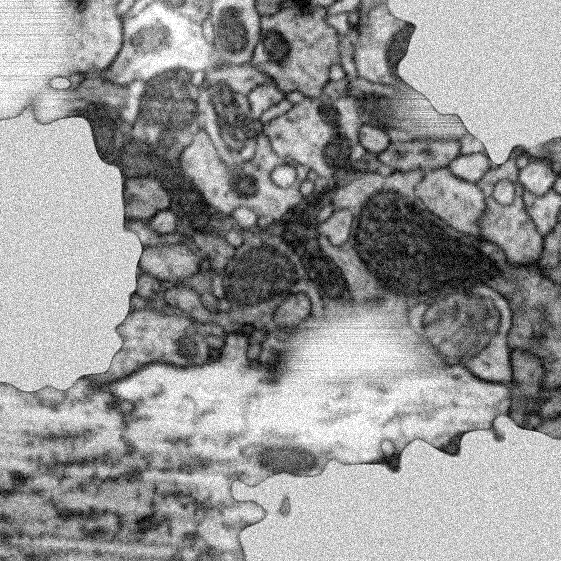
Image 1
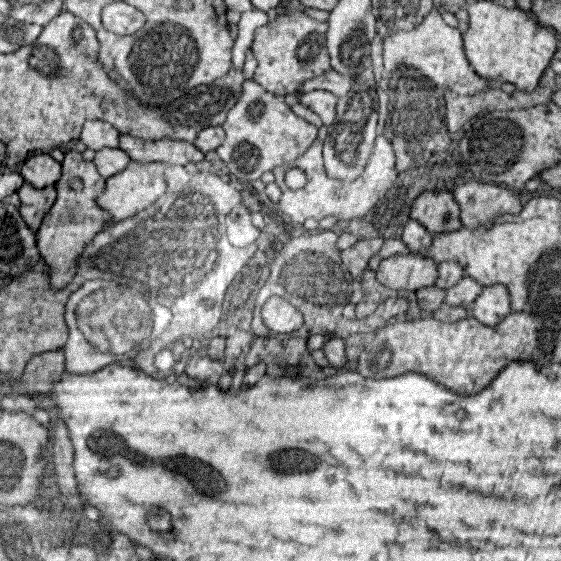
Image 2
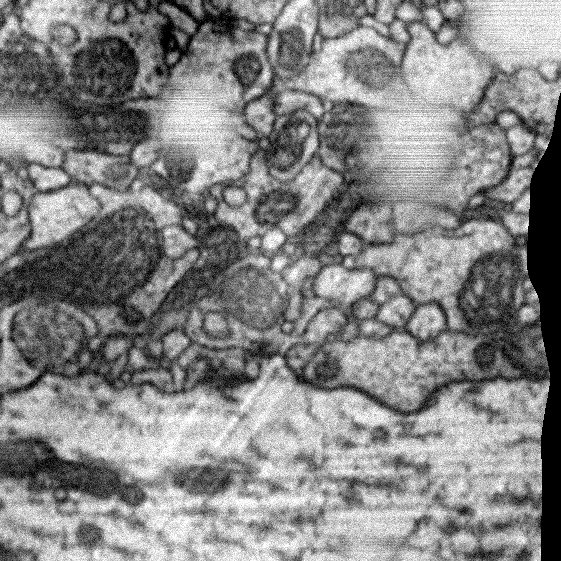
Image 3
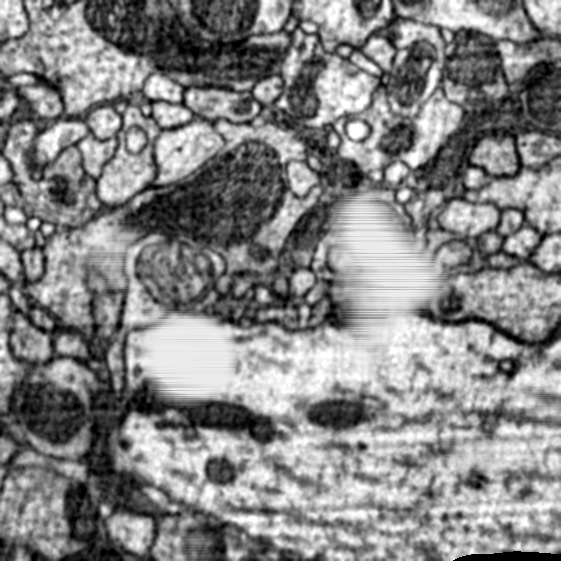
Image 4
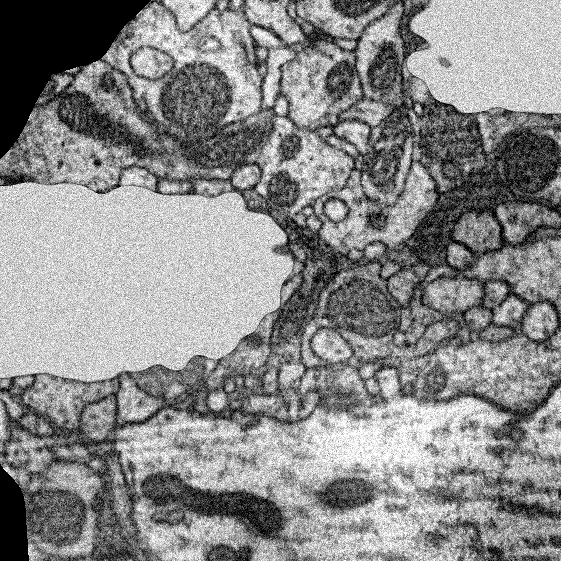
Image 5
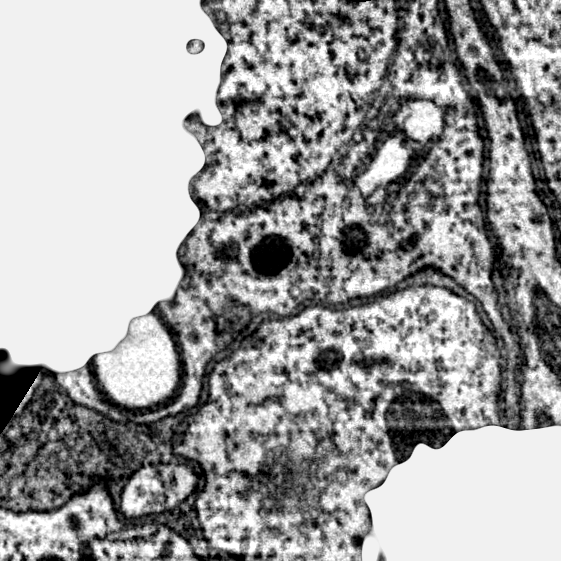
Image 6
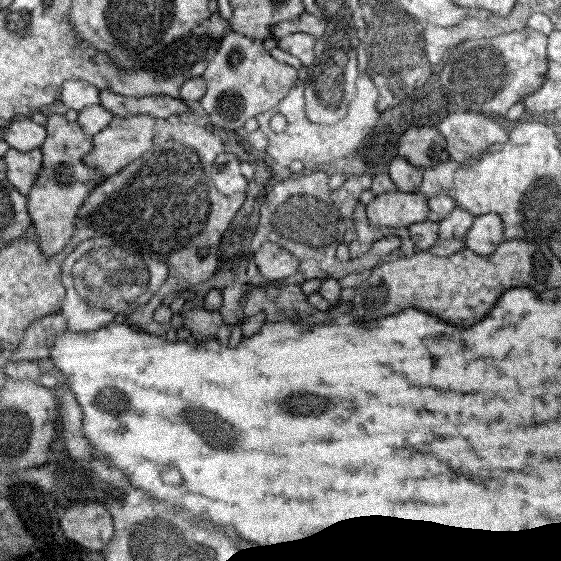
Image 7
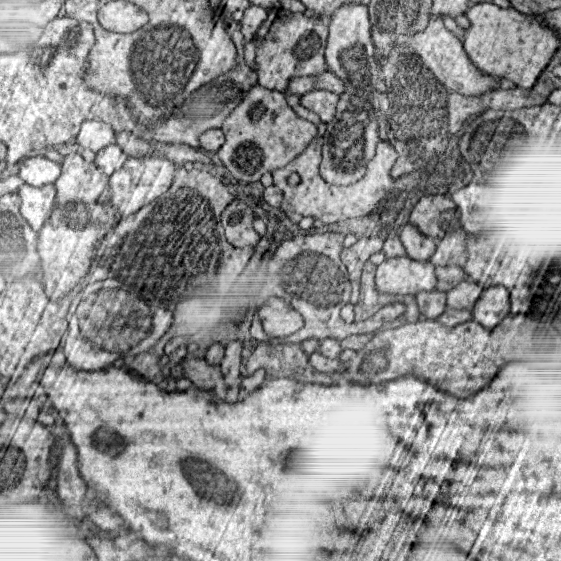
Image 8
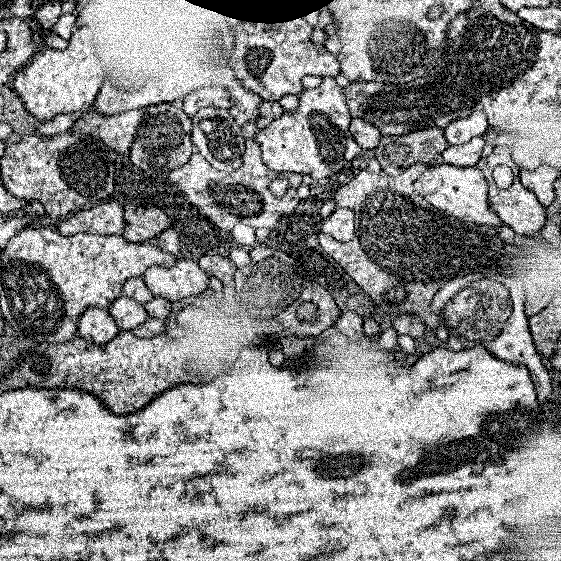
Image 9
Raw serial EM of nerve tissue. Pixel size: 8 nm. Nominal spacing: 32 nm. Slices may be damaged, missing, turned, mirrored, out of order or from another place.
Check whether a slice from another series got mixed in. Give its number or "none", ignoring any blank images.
6

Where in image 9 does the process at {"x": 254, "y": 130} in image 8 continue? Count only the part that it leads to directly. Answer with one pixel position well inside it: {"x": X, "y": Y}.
{"x": 314, "y": 140}

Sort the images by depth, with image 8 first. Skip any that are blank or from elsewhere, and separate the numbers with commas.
8, 7, 2, 5, 1, 4, 3, 9

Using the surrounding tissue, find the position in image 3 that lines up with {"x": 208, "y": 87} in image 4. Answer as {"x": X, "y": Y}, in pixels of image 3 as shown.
{"x": 85, "y": 150}

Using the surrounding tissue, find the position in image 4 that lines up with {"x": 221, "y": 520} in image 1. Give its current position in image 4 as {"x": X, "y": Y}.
{"x": 406, "y": 477}

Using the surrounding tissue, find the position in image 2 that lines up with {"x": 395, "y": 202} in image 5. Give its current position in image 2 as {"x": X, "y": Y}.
{"x": 356, "y": 174}

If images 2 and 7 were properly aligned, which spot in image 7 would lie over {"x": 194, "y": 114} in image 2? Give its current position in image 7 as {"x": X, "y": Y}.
{"x": 174, "y": 66}

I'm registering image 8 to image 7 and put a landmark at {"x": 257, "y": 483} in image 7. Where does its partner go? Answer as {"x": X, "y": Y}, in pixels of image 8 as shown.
{"x": 245, "y": 536}

